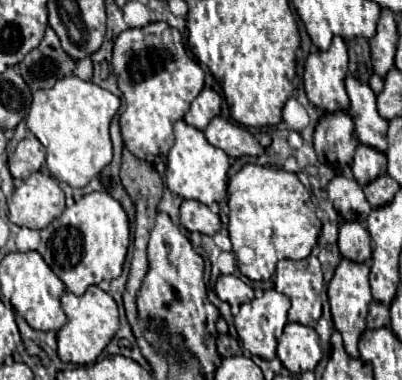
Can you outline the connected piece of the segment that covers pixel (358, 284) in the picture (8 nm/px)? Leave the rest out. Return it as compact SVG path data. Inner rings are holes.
M342 257L342 261L338 263L334 277L328 285L328 299L330 299L332 317L334 317L334 327L342 333L344 347L346 347L348 355L352 355L352 357L358 357L358 339L360 339L360 333L366 329L368 305L372 301L368 273L370 273L370 267L366 263L358 263L358 261Z

